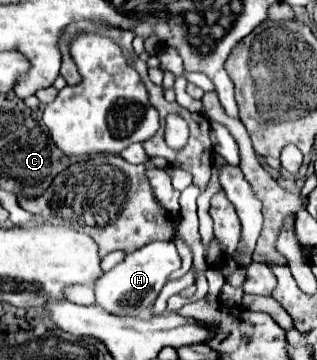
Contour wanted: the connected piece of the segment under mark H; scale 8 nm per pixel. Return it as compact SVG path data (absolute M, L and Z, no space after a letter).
M151 242L135 252L131 252L121 264L105 272L95 282L95 296L97 306L105 308L107 312L113 312L117 316L141 316L157 298L161 288L165 286L165 280L171 272L181 268L181 256L175 248L175 244L169 242Z

